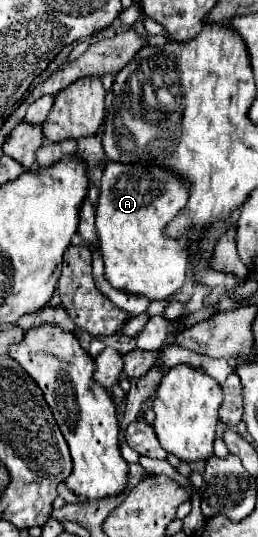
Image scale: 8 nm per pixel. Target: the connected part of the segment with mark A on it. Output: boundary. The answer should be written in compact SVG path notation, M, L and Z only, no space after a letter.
M124 163L106 165L96 205L96 231L104 259L104 277L114 289L162 301L184 285L188 271L186 241L168 239L162 231L186 205L186 199L186 185L166 169Z

